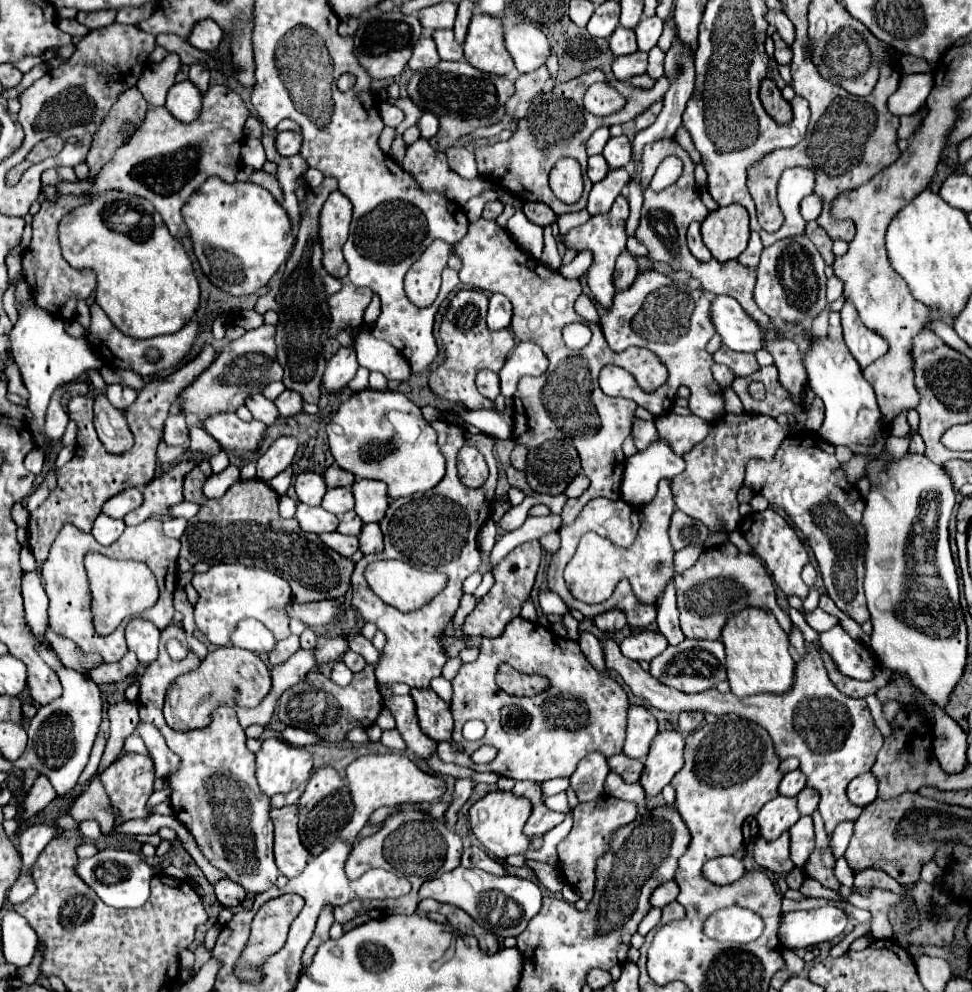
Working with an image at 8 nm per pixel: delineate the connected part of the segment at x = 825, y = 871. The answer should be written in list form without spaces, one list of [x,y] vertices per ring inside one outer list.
[[[831,847],[827,849],[815,849],[807,863],[805,863],[805,875],[819,881],[823,887],[827,889],[833,889],[835,893],[839,893],[839,881],[833,873],[833,867],[835,867],[835,857],[831,853]]]

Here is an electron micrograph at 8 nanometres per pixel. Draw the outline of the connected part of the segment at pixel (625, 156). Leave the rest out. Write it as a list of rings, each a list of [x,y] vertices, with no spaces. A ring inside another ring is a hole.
[[[625,135],[611,137],[603,149],[603,157],[611,169],[627,167],[631,161],[631,143]]]

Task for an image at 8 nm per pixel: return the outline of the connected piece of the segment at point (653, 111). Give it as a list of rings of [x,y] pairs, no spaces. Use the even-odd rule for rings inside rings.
[[[655,103],[655,105],[651,105],[645,113],[641,113],[641,115],[635,119],[637,129],[645,129],[645,127],[653,125],[653,121],[657,119],[657,113],[661,113],[661,109],[663,109],[663,103]]]

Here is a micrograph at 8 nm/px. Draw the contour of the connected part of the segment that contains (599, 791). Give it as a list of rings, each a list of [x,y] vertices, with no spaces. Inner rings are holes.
[[[589,753],[583,757],[571,775],[571,789],[579,801],[593,801],[603,797],[603,783],[609,773],[607,759],[601,753]]]

